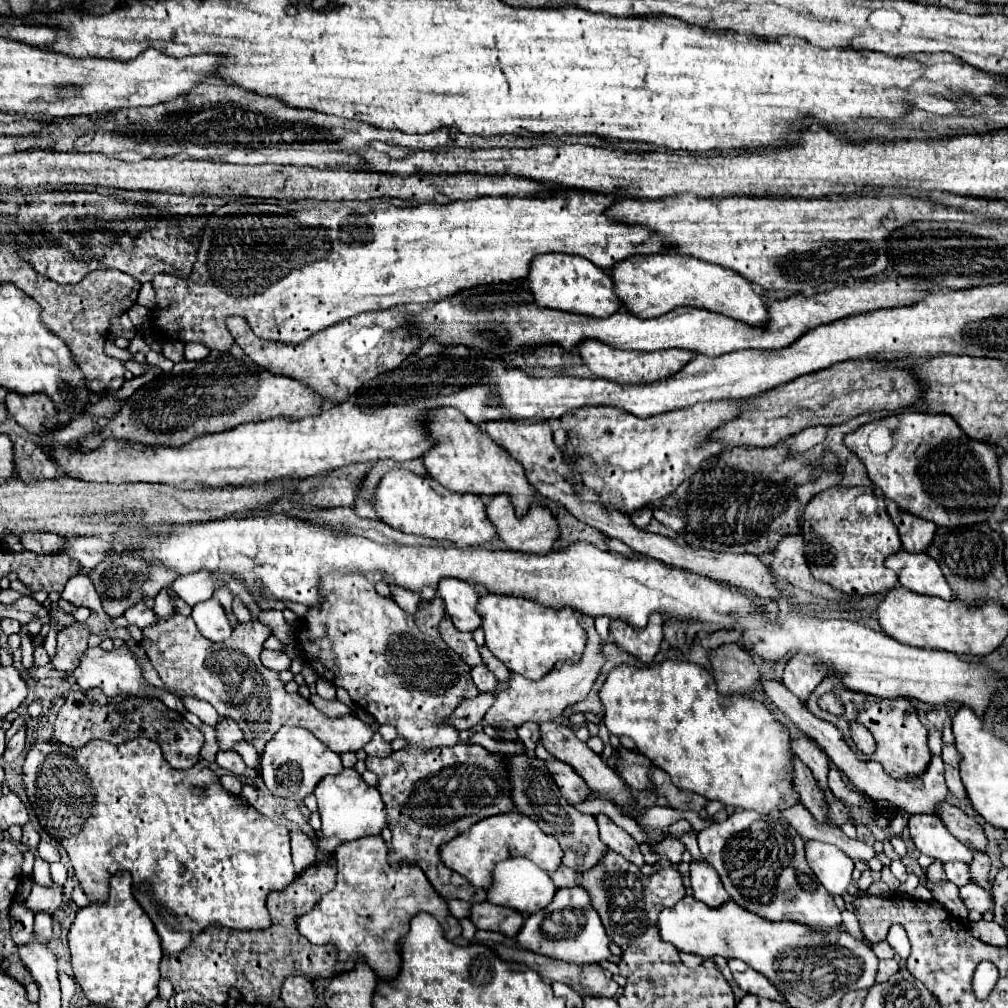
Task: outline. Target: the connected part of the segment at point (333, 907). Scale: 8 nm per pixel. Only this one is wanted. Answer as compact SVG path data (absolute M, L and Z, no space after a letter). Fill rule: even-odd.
M380 835L340 843L334 855L338 867L336 887L326 893L312 911L296 919L298 931L310 943L334 943L342 961L360 955L360 961L368 963L378 977L392 979L398 975L400 967L398 939L404 937L404 927L408 933L410 919L420 911L438 919L448 941L462 935L460 921L450 915L446 899L436 893L416 863L401 863L394 867L388 863L388 845ZM402 888L406 888L406 903L402 901Z

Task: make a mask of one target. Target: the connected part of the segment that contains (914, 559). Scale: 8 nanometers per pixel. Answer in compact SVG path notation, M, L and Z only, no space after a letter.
M900 549L898 553L886 557L886 565L898 575L902 587L914 593L936 595L946 601L952 599L952 589L946 583L938 563L926 553L908 553Z

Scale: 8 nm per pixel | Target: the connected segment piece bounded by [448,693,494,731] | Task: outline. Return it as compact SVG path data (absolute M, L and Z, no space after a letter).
M480 693L478 697L460 703L460 707L456 707L456 711L452 713L452 717L448 721L460 731L468 731L476 723L482 721L482 717L492 707L492 703L494 703L494 695L492 693Z

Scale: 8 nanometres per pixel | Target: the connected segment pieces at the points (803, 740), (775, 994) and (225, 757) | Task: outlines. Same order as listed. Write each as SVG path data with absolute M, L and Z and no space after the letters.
M798 735L796 739L792 739L792 751L794 755L812 771L816 783L822 789L828 789L826 783L826 775L830 769L830 759L828 755L818 747L818 743L814 743L814 739L806 737L806 735Z
M730 959L728 967L732 971L732 977L736 981L736 985L752 995L760 995L766 999L776 999L776 1001L784 1001L784 997L780 997L780 991L758 971L752 971L752 967L748 967L744 961L740 959Z
M218 751L216 763L218 763L218 767L222 767L234 775L244 775L244 769L246 769L242 757L236 751Z

